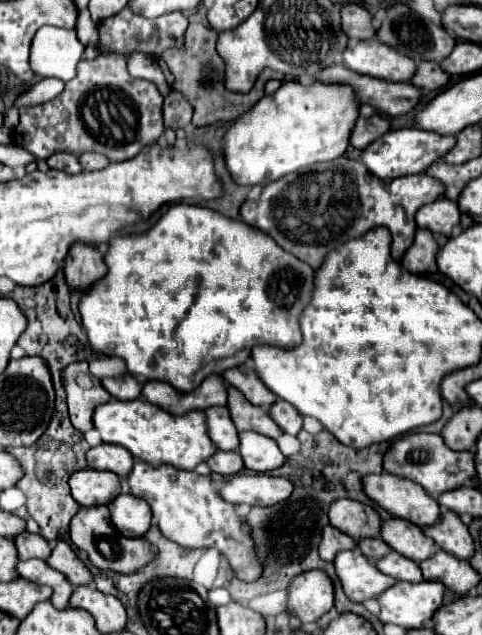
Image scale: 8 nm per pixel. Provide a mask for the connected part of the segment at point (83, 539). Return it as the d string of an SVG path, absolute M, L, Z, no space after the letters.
M108 506L80 508L70 522L70 540L88 554L90 562L96 568L102 568L102 570L130 574L130 572L140 570L144 564L148 564L152 560L150 544L144 538L124 538L116 532L116 528L112 528Z

